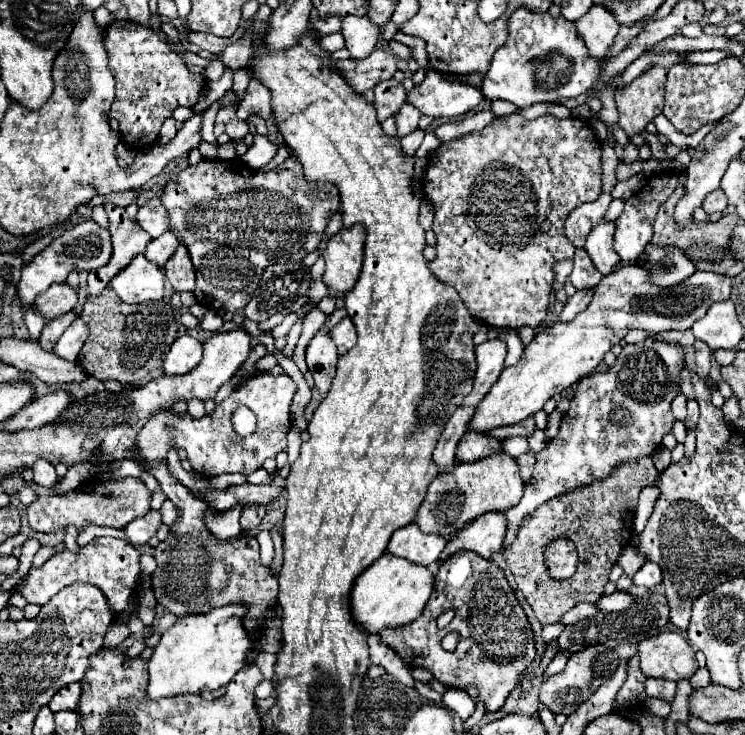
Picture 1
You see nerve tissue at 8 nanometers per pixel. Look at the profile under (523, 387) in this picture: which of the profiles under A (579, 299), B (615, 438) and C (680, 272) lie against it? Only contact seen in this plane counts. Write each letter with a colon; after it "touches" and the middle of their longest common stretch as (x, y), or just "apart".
A: touches (581, 311)
B: touches (584, 377)
C: touches (657, 283)

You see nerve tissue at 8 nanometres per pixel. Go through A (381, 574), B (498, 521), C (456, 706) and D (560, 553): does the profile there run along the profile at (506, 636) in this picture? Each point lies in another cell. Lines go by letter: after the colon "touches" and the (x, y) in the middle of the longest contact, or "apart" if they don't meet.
A: touches (419, 615)
B: touches (465, 550)
C: touches (456, 687)
D: apart

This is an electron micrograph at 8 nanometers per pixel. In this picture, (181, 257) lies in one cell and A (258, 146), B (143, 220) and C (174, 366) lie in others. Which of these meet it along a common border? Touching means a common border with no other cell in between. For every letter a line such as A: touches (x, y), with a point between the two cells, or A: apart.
A: apart
B: apart
C: apart

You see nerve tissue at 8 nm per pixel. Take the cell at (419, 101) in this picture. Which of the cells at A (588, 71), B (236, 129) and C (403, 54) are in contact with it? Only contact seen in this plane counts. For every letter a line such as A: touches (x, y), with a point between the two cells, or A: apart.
A: touches (481, 93)
B: apart
C: apart

